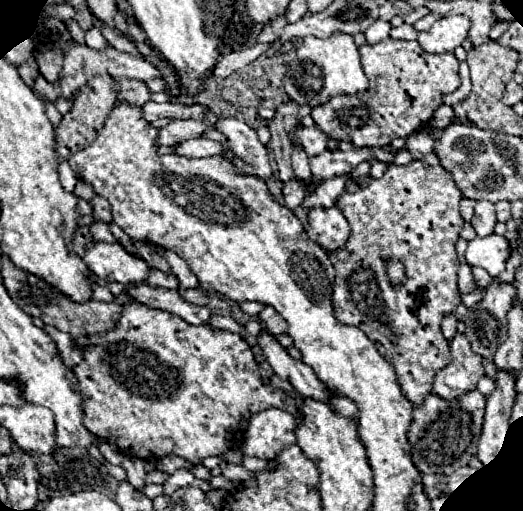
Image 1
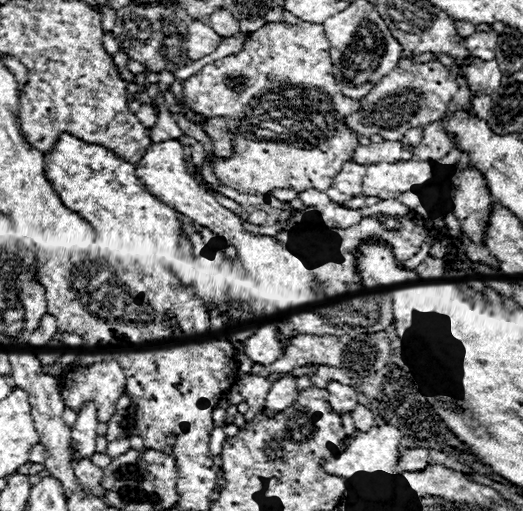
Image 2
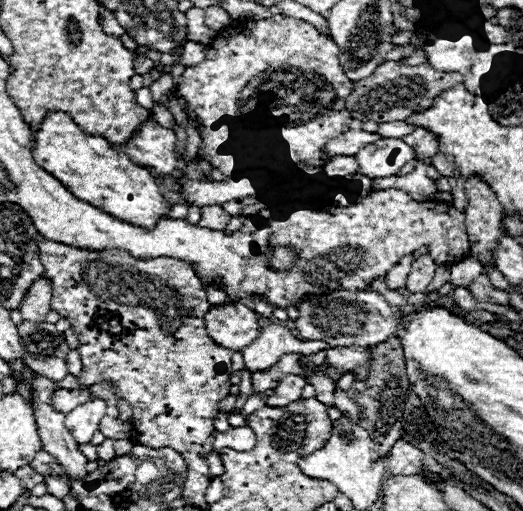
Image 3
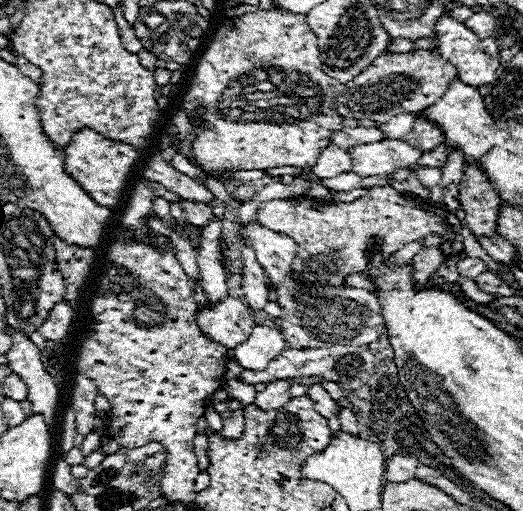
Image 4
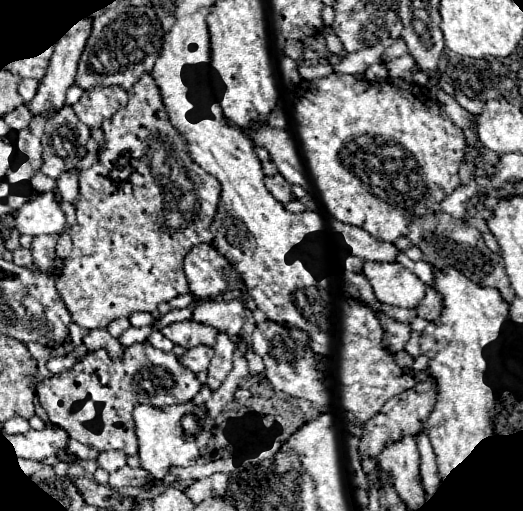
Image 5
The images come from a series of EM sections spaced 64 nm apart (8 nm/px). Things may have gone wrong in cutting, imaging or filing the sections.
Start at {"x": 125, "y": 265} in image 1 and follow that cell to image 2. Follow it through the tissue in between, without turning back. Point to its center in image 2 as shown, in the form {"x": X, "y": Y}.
{"x": 384, "y": 179}

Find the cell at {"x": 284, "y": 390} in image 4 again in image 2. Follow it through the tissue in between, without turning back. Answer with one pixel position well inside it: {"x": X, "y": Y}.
{"x": 281, "y": 395}

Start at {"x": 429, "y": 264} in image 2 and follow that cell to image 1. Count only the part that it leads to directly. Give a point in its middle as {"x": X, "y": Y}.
{"x": 172, "y": 133}

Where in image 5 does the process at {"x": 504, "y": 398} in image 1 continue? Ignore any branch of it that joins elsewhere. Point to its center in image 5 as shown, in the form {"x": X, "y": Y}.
{"x": 63, "y": 69}

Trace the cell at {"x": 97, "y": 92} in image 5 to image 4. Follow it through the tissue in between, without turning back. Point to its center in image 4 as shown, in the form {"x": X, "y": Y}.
{"x": 60, "y": 319}

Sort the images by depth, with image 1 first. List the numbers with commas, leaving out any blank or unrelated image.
1, 5, 3, 4, 2

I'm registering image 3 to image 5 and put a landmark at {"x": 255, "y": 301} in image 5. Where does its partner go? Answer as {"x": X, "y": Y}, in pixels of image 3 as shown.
{"x": 282, "y": 309}

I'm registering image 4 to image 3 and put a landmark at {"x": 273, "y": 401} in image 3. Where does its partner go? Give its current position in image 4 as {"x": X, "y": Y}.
{"x": 265, "y": 395}

